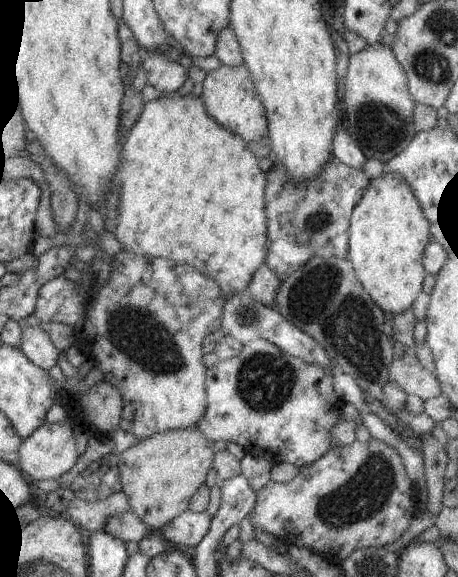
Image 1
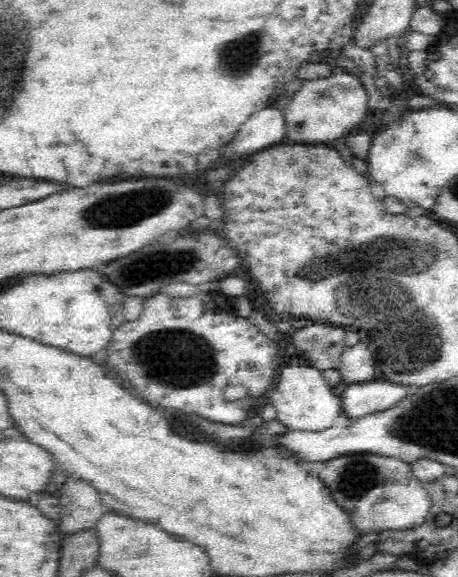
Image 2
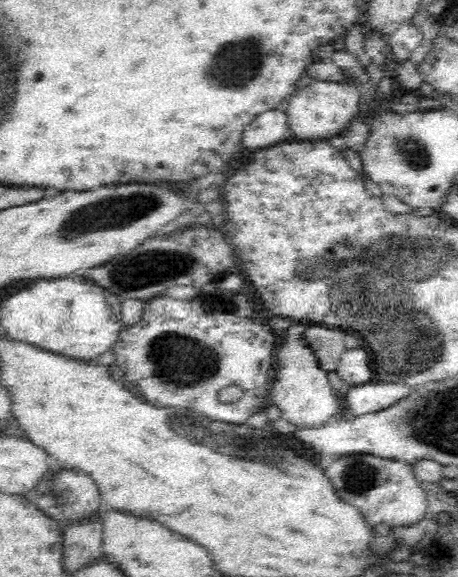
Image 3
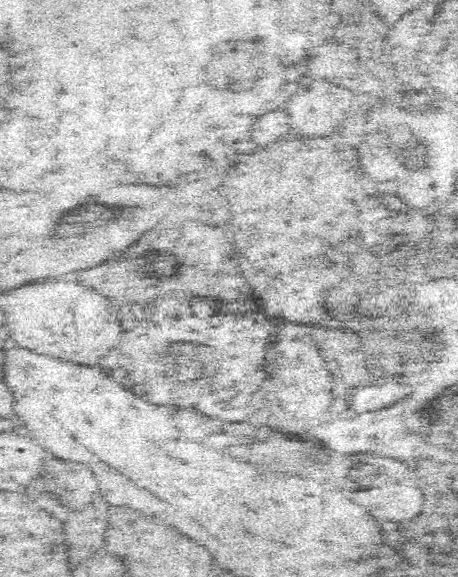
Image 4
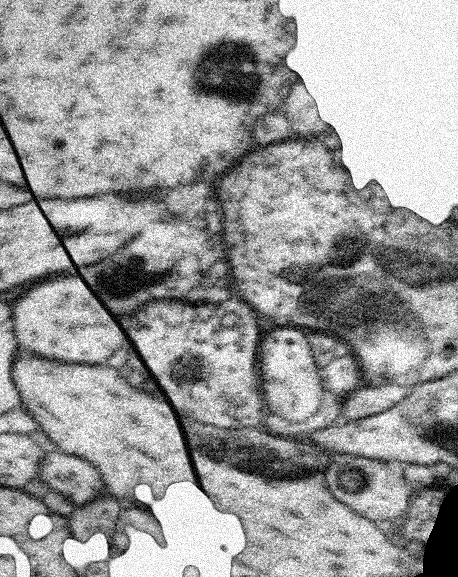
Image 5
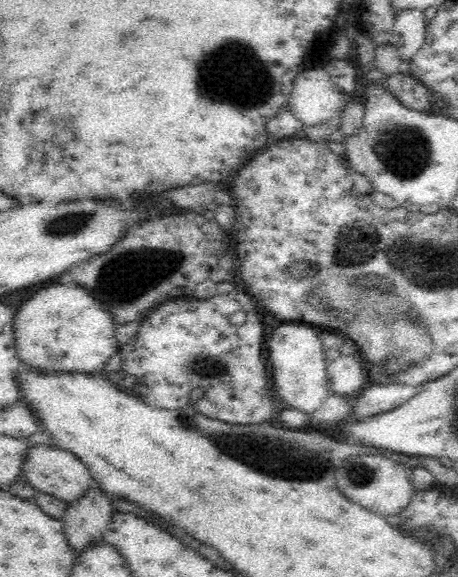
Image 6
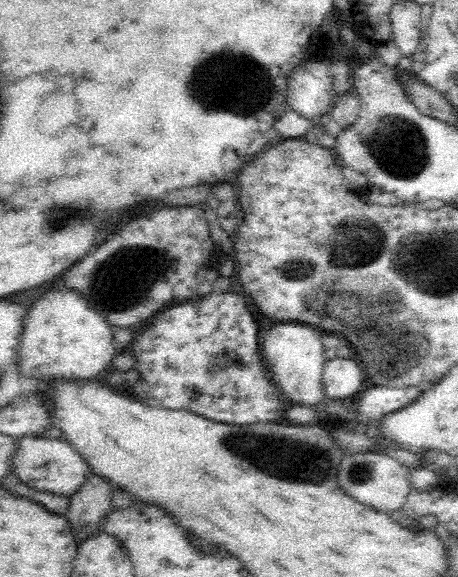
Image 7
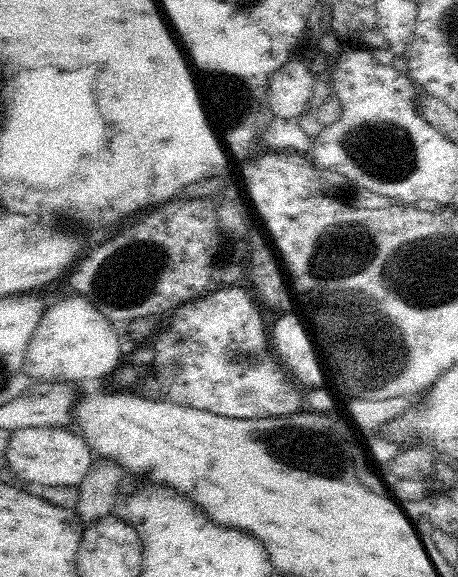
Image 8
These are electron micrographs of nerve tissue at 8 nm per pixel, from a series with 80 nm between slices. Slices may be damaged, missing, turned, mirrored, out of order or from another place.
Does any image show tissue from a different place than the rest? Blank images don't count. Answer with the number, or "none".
1

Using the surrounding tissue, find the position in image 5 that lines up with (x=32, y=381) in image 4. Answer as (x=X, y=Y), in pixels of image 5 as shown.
(x=38, y=378)

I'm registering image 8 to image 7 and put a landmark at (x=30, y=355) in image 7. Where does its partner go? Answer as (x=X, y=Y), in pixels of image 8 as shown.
(x=37, y=351)

